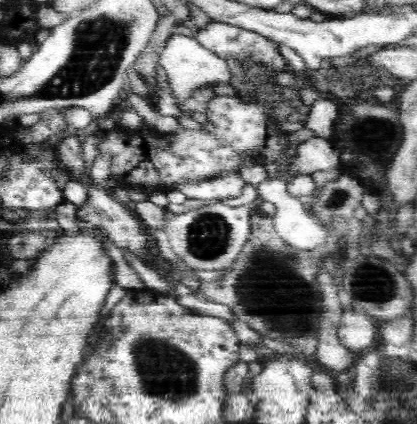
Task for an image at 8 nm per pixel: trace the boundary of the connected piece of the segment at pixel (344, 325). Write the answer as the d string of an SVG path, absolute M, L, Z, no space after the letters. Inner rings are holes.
M342 314L338 338L350 352L368 348L376 334L376 320L368 314Z

